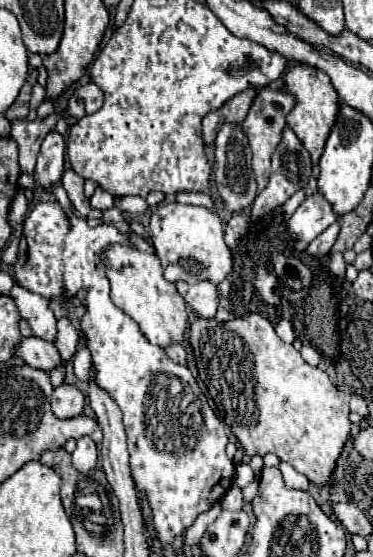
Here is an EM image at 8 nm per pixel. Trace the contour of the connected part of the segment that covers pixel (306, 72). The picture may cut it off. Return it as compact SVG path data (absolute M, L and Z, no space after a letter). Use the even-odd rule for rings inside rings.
M295 63L285 73L285 91L295 99L295 107L287 115L287 125L303 141L303 145L311 153L311 161L315 165L315 163L319 163L325 141L327 141L329 131L335 123L337 109L339 109L339 95L333 89L331 79L321 69L311 67L311 65L303 65L303 63Z

